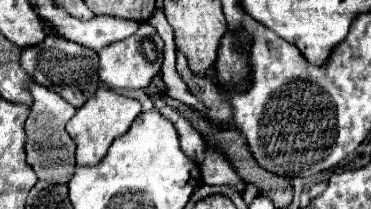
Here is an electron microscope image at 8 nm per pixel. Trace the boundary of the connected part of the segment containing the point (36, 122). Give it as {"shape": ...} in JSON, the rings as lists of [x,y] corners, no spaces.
{"shape":[[[31,82],[29,90],[33,94],[33,106],[31,106],[31,114],[25,122],[25,130],[27,130],[27,164],[35,170],[39,180],[45,180],[49,184],[67,184],[75,172],[75,144],[69,138],[69,134],[65,132],[65,124],[73,118],[75,108],[63,100],[57,92],[53,92],[51,88],[45,88],[41,84]]]}

